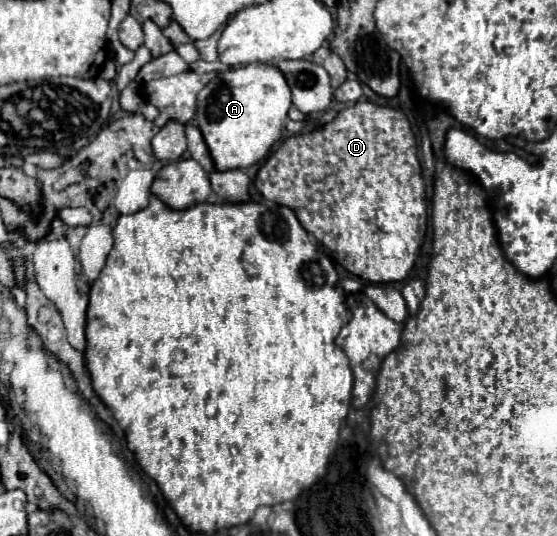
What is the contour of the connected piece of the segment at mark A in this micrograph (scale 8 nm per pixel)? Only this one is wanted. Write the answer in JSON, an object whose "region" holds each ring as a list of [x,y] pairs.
{"region":[[[247,64],[221,72],[197,96],[197,122],[211,160],[219,170],[239,170],[257,164],[281,138],[283,120],[291,108],[291,92],[283,74],[269,64]]]}

